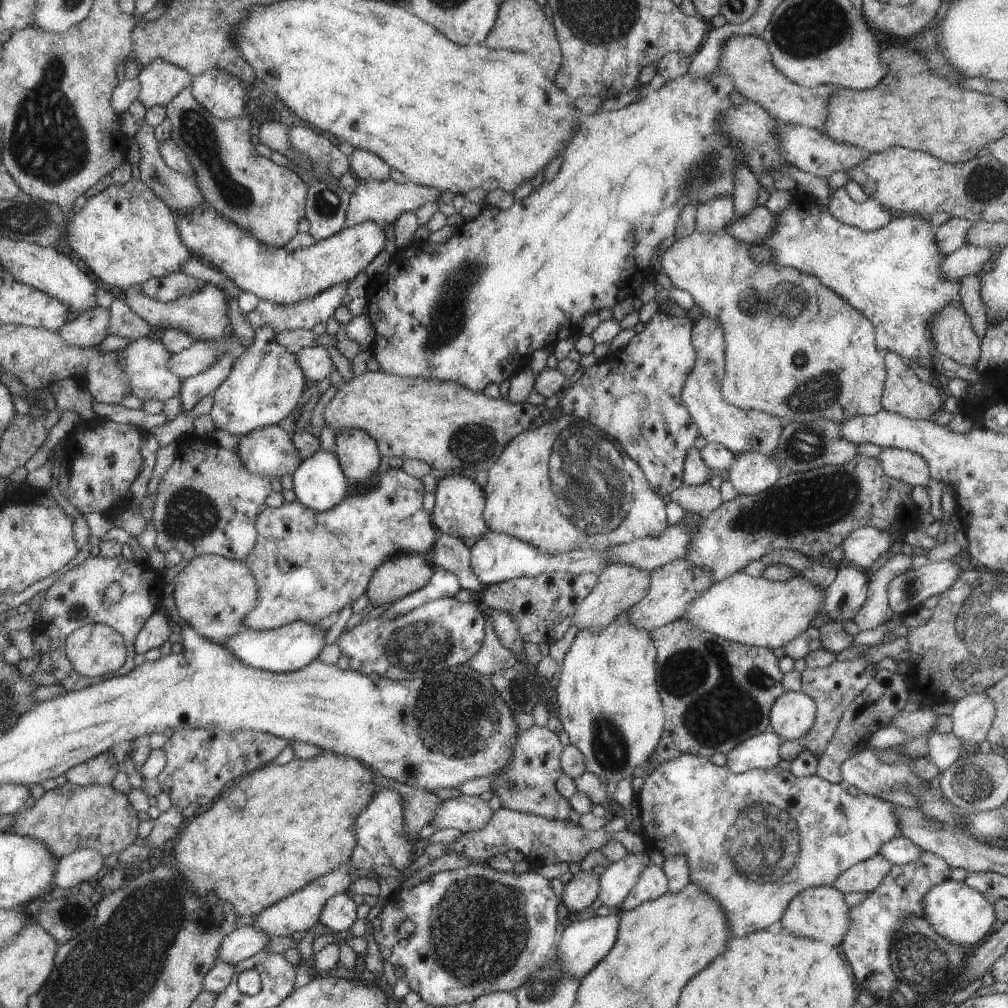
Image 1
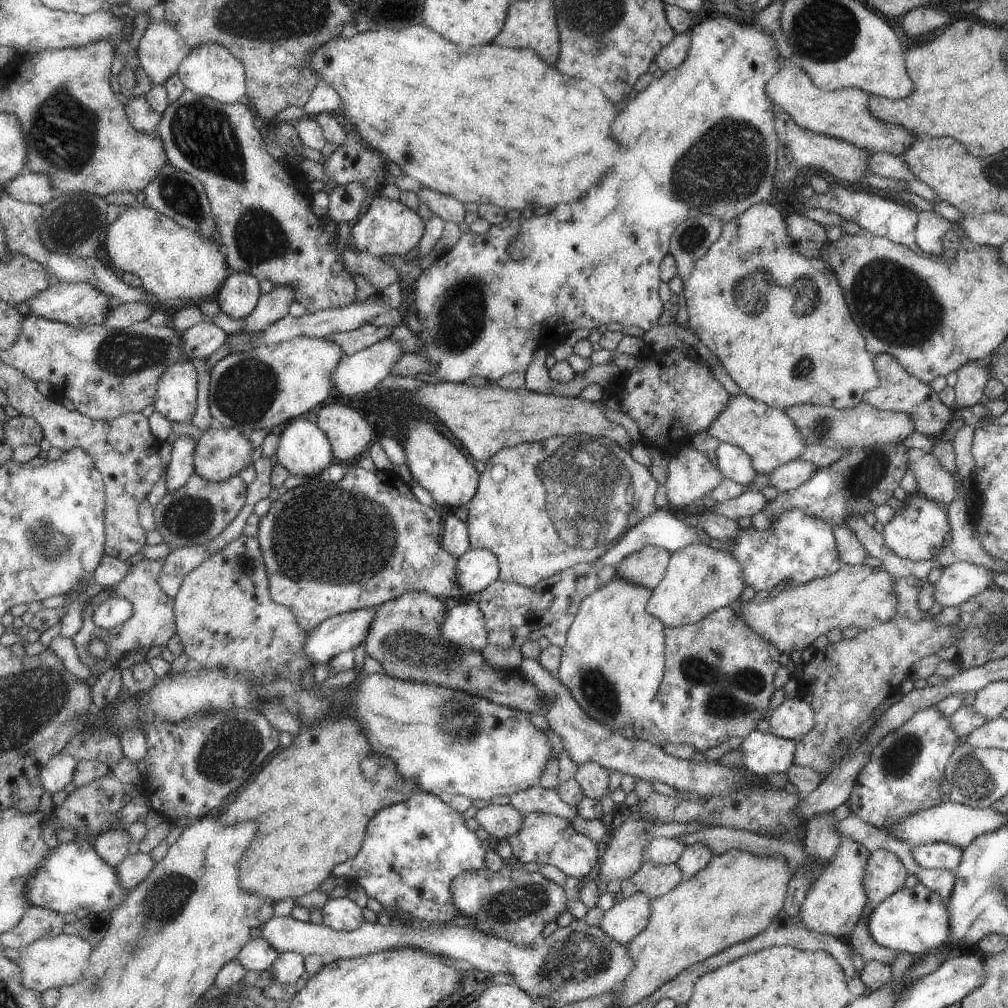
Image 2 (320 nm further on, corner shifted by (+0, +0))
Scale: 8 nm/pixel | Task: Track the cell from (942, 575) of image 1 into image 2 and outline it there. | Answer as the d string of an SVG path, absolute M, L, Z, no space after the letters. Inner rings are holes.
M954 562L941 568L941 573L934 584L934 601L944 606L959 606L968 598L993 587L992 572L986 567Z

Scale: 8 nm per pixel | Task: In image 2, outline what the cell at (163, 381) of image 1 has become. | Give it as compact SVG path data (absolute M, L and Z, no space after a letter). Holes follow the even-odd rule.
M183 359L162 374L154 406L173 423L194 420L198 412L198 370L193 360Z

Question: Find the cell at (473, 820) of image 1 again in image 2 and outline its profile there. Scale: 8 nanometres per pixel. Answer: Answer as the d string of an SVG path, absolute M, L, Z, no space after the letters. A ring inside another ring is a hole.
M490 804L476 810L473 817L487 834L495 836L497 840L506 839L517 833L524 820L523 815L509 804Z

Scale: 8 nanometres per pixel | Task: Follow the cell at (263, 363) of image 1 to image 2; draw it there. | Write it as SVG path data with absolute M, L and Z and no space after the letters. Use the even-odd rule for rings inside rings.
M303 335L248 351L235 351L212 368L213 416L223 426L238 428L244 434L259 429L277 430L290 419L305 416L307 410L329 396L333 388L332 371L341 358L342 348L337 343Z

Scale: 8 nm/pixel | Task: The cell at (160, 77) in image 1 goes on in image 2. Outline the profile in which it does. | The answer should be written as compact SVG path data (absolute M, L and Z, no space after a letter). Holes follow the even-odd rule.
M166 18L161 21L151 21L145 28L139 42L138 56L140 64L154 85L163 85L170 76L177 73L180 64L186 60L192 48L186 38Z

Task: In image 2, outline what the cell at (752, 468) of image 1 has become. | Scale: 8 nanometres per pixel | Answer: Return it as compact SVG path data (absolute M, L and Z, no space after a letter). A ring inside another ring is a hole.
M799 458L786 462L785 465L778 466L773 473L767 476L769 486L773 486L777 492L788 491L802 485L809 480L817 470L811 462L803 461Z

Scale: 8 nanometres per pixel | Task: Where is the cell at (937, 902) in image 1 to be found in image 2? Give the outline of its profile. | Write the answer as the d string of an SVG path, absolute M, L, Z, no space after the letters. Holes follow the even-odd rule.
M917 884L910 888L903 887L896 890L885 901L873 906L868 916L867 926L871 938L879 946L896 952L908 952L916 957L926 955L935 949L945 950L947 946L951 946L948 942L950 937L949 914L950 911L941 904L941 897L938 894L927 890L927 887L921 884Z

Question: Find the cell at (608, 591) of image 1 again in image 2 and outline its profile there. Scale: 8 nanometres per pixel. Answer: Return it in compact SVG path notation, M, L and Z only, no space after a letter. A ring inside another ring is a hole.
M644 546L623 558L615 566L615 575L652 591L666 572L670 553L663 547Z

